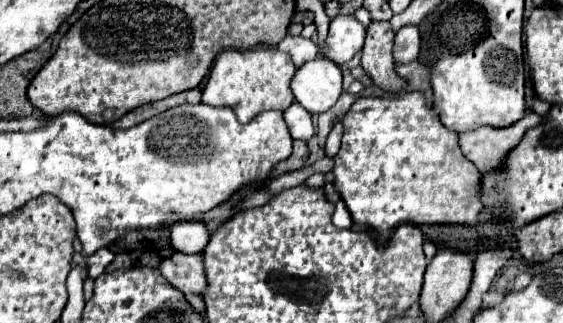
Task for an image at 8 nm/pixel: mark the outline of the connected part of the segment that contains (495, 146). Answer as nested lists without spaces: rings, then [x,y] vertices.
[[[526,110],[518,122],[506,128],[480,126],[476,130],[462,132],[458,134],[460,148],[476,164],[478,170],[484,170],[484,166],[494,166],[494,162],[500,162],[500,158],[504,158],[504,154],[508,154],[508,150],[520,142],[524,132],[540,124],[540,120],[542,118],[538,114]]]

